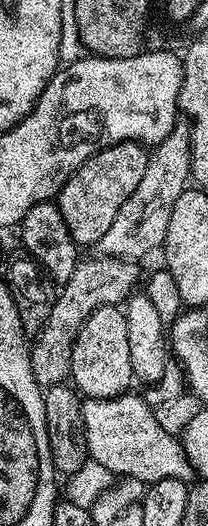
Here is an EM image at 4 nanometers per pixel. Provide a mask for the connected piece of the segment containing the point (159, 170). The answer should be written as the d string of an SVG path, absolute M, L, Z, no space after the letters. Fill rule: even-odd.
M178 119L171 134L163 138L149 153L147 171L143 173L143 182L135 186L135 194L119 206L119 214L115 214L115 222L107 234L96 244L95 248L102 256L115 256L119 260L141 262L148 252L153 252L164 245L167 238L167 225L171 223L171 210L191 184L191 157L189 154L190 121Z

